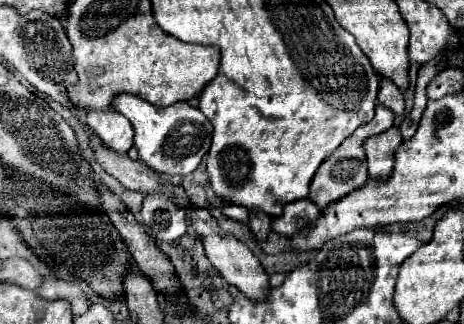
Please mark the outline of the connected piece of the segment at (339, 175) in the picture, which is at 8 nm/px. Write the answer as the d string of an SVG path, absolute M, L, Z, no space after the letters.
M382 105L376 107L376 115L372 119L372 123L364 123L364 127L358 127L316 171L312 185L310 185L310 201L314 201L318 207L328 207L334 201L340 201L342 197L346 197L348 193L364 187L364 183L368 181L368 167L366 167L366 153L364 153L364 141L372 135L384 133L394 125L394 113Z

